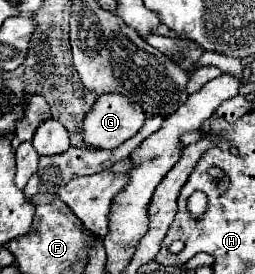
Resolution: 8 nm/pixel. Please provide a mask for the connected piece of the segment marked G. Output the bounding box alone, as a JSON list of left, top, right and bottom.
[84,95,146,149]

